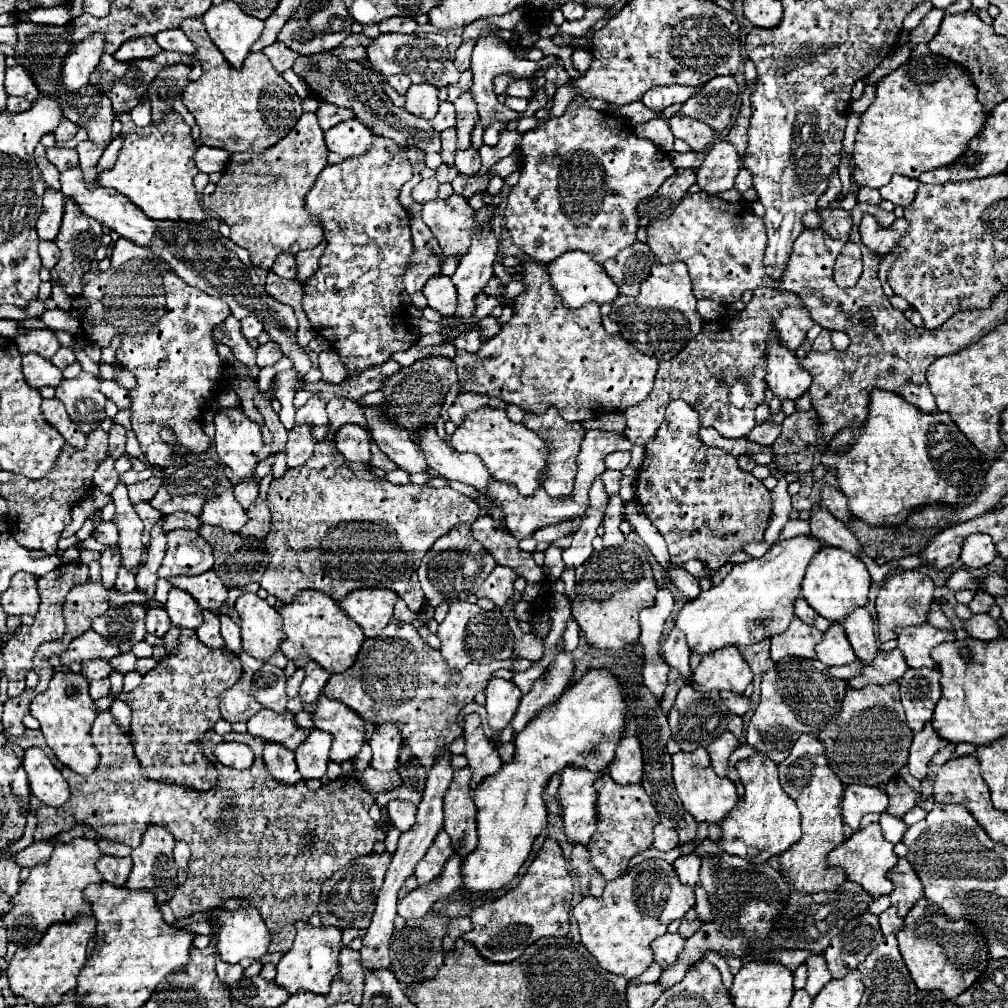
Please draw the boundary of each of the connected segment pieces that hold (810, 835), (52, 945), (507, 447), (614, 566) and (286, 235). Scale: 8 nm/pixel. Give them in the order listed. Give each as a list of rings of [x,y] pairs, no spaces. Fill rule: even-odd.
[[[802,734],[794,744],[790,756],[782,764],[778,764],[778,772],[782,790],[796,802],[802,816],[802,838],[794,846],[790,846],[784,854],[780,854],[778,858],[778,864],[782,868],[780,874],[788,878],[792,890],[802,894],[838,890],[844,884],[846,874],[840,868],[830,868],[826,858],[836,846],[844,842],[842,838],[844,786],[830,770],[824,756],[824,746],[816,742],[814,736]]]
[[[78,916],[70,924],[52,924],[36,946],[18,948],[6,970],[12,994],[22,996],[36,1006],[60,1004],[62,996],[76,988],[76,978],[86,962],[86,948],[94,930],[96,922],[92,916]]]
[[[484,406],[476,412],[464,414],[462,424],[450,436],[450,444],[458,452],[472,452],[480,456],[484,466],[488,466],[492,478],[514,484],[524,496],[530,496],[536,488],[540,488],[538,474],[546,466],[548,458],[546,442],[532,430],[524,428],[524,424],[510,422],[504,410],[494,410],[490,406]]]
[[[636,546],[634,552],[606,548],[594,552],[576,568],[576,596],[570,600],[572,618],[578,622],[580,634],[590,646],[600,650],[624,650],[638,642],[638,612],[654,606],[656,592],[658,586],[650,564],[650,550],[646,546]]]
[[[304,112],[296,126],[280,140],[276,146],[270,146],[260,156],[254,156],[252,152],[236,152],[230,156],[228,164],[224,166],[224,174],[216,184],[216,190],[210,196],[202,198],[202,204],[206,210],[216,212],[228,226],[230,226],[230,240],[250,252],[250,260],[254,266],[270,270],[274,264],[274,258],[280,252],[298,254],[300,250],[308,250],[318,246],[324,240],[324,230],[320,224],[306,212],[304,198],[314,184],[316,176],[324,170],[328,156],[328,148],[324,144],[324,132],[318,126],[314,112]]]

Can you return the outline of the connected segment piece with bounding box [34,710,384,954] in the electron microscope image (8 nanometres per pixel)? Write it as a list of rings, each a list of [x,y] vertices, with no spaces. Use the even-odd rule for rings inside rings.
[[[108,710],[100,712],[94,722],[94,740],[96,740],[96,750],[100,754],[98,768],[90,776],[82,776],[82,778],[76,776],[76,772],[62,768],[62,776],[68,780],[74,798],[70,798],[60,808],[40,804],[34,840],[48,840],[64,830],[70,830],[76,824],[88,824],[100,836],[112,838],[116,842],[124,842],[126,846],[136,848],[140,844],[142,830],[148,824],[166,826],[166,830],[170,830],[176,840],[184,840],[192,850],[186,882],[176,890],[176,894],[168,902],[174,912],[174,918],[180,920],[180,918],[192,916],[192,912],[204,912],[208,908],[222,908],[224,902],[230,898],[252,902],[248,906],[260,910],[264,924],[268,926],[272,934],[272,942],[268,946],[270,954],[274,952],[284,954],[292,946],[294,924],[298,920],[310,920],[310,916],[316,912],[318,902],[320,902],[322,882],[330,878],[330,874],[334,874],[340,866],[348,864],[350,860],[370,854],[372,846],[384,840],[384,830],[378,828],[378,824],[368,816],[368,810],[376,800],[376,792],[370,786],[362,784],[360,780],[346,780],[346,778],[338,778],[318,790],[310,790],[306,784],[288,786],[288,784],[274,782],[274,778],[270,776],[268,768],[262,762],[264,742],[260,738],[252,738],[248,732],[246,734],[232,732],[232,742],[248,744],[250,750],[254,752],[254,764],[244,772],[222,766],[220,786],[208,792],[196,792],[196,790],[176,786],[176,784],[144,780],[142,768],[134,756],[130,736],[118,730]],[[228,798],[232,798],[232,806],[240,806],[240,814],[244,814],[244,822],[236,822],[236,832],[226,834],[224,838],[224,834],[218,834],[214,830],[212,822],[220,822],[220,810],[228,806]],[[252,826],[268,826],[268,830],[252,830]],[[308,834],[314,836],[314,844],[306,844]]]

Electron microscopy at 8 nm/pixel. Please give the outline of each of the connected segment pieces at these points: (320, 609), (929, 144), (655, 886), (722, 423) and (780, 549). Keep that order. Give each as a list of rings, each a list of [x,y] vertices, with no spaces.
[[[302,590],[292,598],[292,602],[284,604],[278,614],[282,616],[286,632],[286,640],[282,642],[280,650],[298,668],[304,668],[304,662],[312,660],[334,674],[348,670],[356,660],[356,654],[364,642],[364,634],[356,622],[340,612],[338,604],[330,596],[316,590]]]
[[[920,44],[920,46],[916,46],[916,48],[912,50],[912,56],[908,58],[908,62],[904,62],[898,70],[894,70],[894,72],[888,74],[888,76],[884,76],[884,78],[876,84],[876,98],[874,98],[874,102],[866,108],[866,112],[862,112],[862,116],[860,116],[860,126],[858,126],[856,144],[854,144],[854,168],[856,168],[856,172],[852,174],[852,178],[854,178],[854,182],[860,184],[860,186],[882,188],[884,184],[890,182],[890,178],[892,178],[894,174],[902,174],[902,176],[908,176],[908,178],[920,178],[922,172],[928,172],[928,170],[934,170],[934,168],[944,168],[944,166],[956,162],[956,158],[964,152],[964,148],[968,146],[968,142],[970,142],[974,136],[980,134],[980,130],[984,128],[986,120],[988,120],[988,114],[984,112],[982,104],[980,104],[978,98],[976,98],[976,88],[974,88],[974,84],[972,84],[972,80],[970,80],[970,74],[964,72],[964,70],[962,70],[960,66],[956,66],[954,62],[950,62],[948,58],[936,56],[934,52],[930,52],[926,44]]]
[[[654,858],[640,862],[632,872],[606,884],[600,898],[582,898],[574,906],[580,942],[596,962],[628,980],[638,978],[654,960],[650,942],[662,934],[672,920],[682,918],[694,906],[694,890],[682,884],[670,862]]]
[[[760,286],[740,312],[704,322],[700,334],[692,338],[692,342],[688,342],[688,346],[684,346],[676,358],[658,364],[652,394],[648,394],[644,402],[638,402],[624,412],[624,436],[632,444],[648,444],[664,420],[666,406],[676,398],[682,398],[700,414],[702,426],[716,428],[724,438],[748,436],[756,426],[754,410],[764,402],[766,394],[764,354],[768,354],[768,330],[776,326],[780,342],[784,342],[788,350],[796,352],[806,338],[806,332],[814,324],[808,310],[800,304],[802,302],[796,294],[782,294],[776,288]]]
[[[812,534],[794,536],[790,540],[778,542],[762,558],[736,564],[720,584],[716,584],[714,588],[706,592],[700,592],[696,600],[686,602],[676,618],[676,628],[686,634],[690,650],[696,650],[700,656],[704,656],[710,650],[720,650],[724,646],[754,644],[754,642],[772,638],[774,634],[782,634],[794,618],[794,600],[800,598],[800,584],[802,584],[806,566],[820,548],[824,548],[824,542]]]

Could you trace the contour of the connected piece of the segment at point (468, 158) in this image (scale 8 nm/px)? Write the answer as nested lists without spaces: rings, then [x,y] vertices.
[[[468,148],[468,150],[460,150],[456,154],[456,168],[460,174],[466,174],[466,176],[472,176],[480,170],[480,154],[478,150],[474,148]]]

